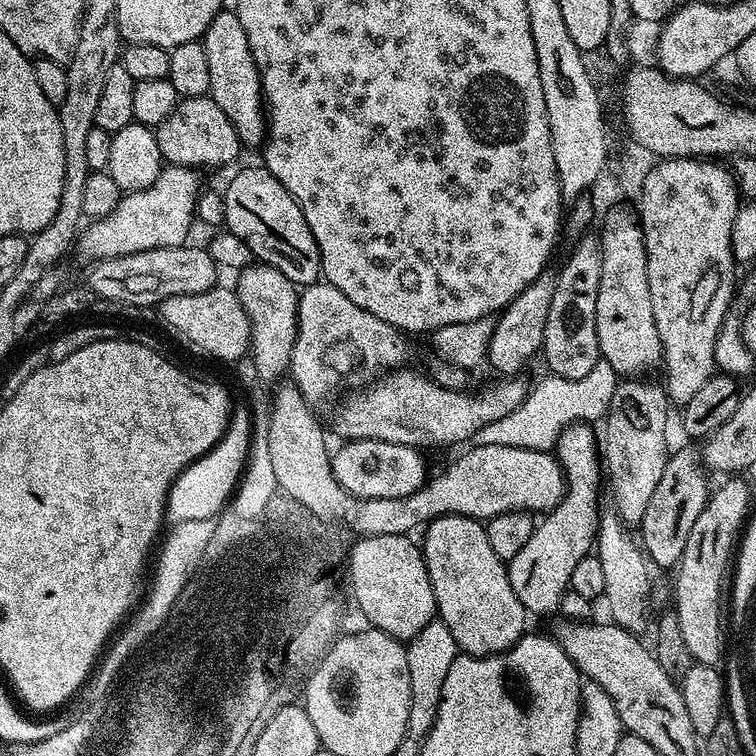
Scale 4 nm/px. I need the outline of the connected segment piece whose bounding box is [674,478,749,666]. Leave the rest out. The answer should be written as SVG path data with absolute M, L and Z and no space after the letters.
M744 478L725 480L728 481L717 492L715 489L709 495L707 506L702 510L702 514L698 514L698 522L694 522L690 538L686 538L686 550L682 550L682 558L674 572L674 611L682 626L682 638L685 639L686 647L689 648L695 663L713 666L719 665L725 655L724 632L720 629L720 591L724 588L724 575L727 572L729 575L730 561L749 515L747 482Z

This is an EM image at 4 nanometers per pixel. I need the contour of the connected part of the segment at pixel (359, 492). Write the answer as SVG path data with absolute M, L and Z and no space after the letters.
M349 440L341 443L341 448L335 449L332 456L332 477L346 489L348 495L356 496L359 500L375 501L378 498L406 498L420 488L425 487L430 471L424 465L419 451L405 444L391 444L381 440Z

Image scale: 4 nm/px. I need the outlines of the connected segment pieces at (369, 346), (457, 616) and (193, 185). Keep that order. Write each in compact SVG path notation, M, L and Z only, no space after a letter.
M330 283L307 285L300 292L298 326L292 351L291 383L309 405L324 404L340 388L340 380L348 380L359 370L364 376L396 370L408 356L408 344L400 329L374 318L370 310L354 306L342 290Z
M437 516L423 529L422 551L426 570L430 574L430 586L434 590L439 619L449 628L457 649L474 656L493 656L516 645L526 635L524 628L530 619L527 608L522 606L514 586L510 586L508 566L494 554L490 546L488 529L483 523L469 516Z
M165 166L154 186L121 195L118 206L108 216L92 220L78 237L78 249L88 262L109 260L142 250L169 248L188 244L193 221L196 220L196 199L200 197L201 173L194 168Z

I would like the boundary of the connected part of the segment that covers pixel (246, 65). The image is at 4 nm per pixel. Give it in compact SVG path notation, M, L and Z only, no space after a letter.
M221 10L210 22L205 30L202 43L206 50L206 59L210 65L210 90L208 95L218 107L230 118L230 126L238 134L241 145L245 149L259 149L268 135L268 118L266 115L266 101L264 99L264 88L260 85L260 71L254 62L254 54L250 50L250 42L246 42L246 30L242 30L242 22L237 18L235 11Z

